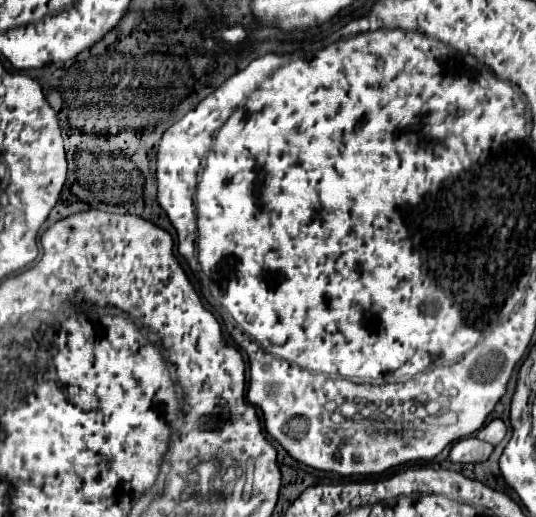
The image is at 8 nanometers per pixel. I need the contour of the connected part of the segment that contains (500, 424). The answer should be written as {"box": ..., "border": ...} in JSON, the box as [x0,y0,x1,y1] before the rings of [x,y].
{"box":[476,418,508,446],"border":[[[494,418],[494,420],[490,420],[484,428],[480,428],[480,430],[476,432],[476,436],[478,436],[480,440],[486,440],[486,442],[490,442],[492,446],[496,446],[496,444],[500,444],[500,442],[504,440],[506,432],[508,432],[508,428],[506,428],[504,420]]]}

